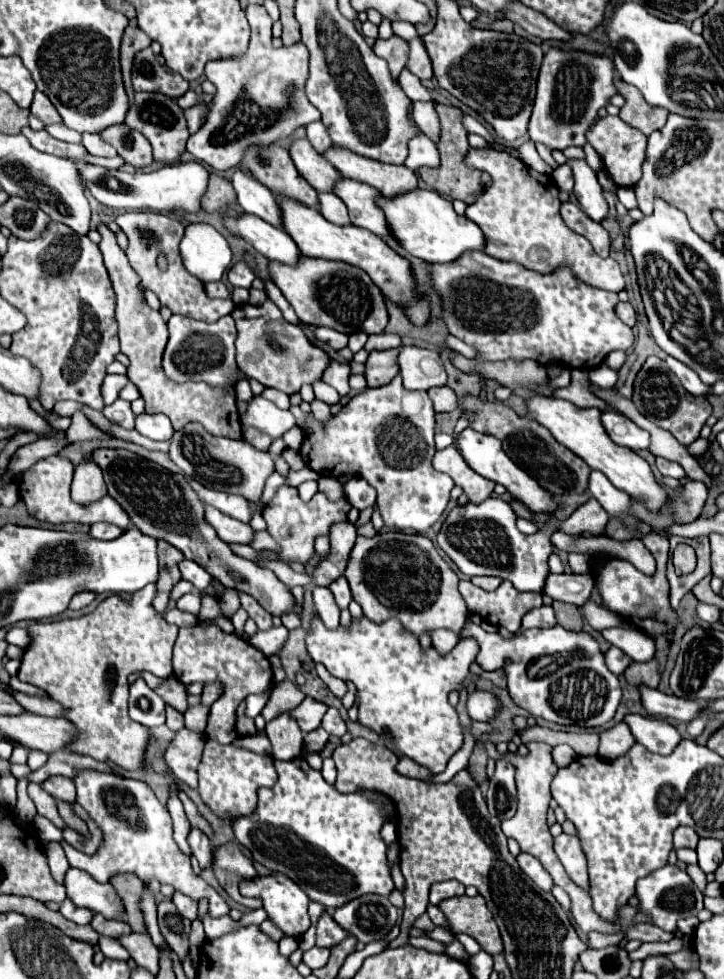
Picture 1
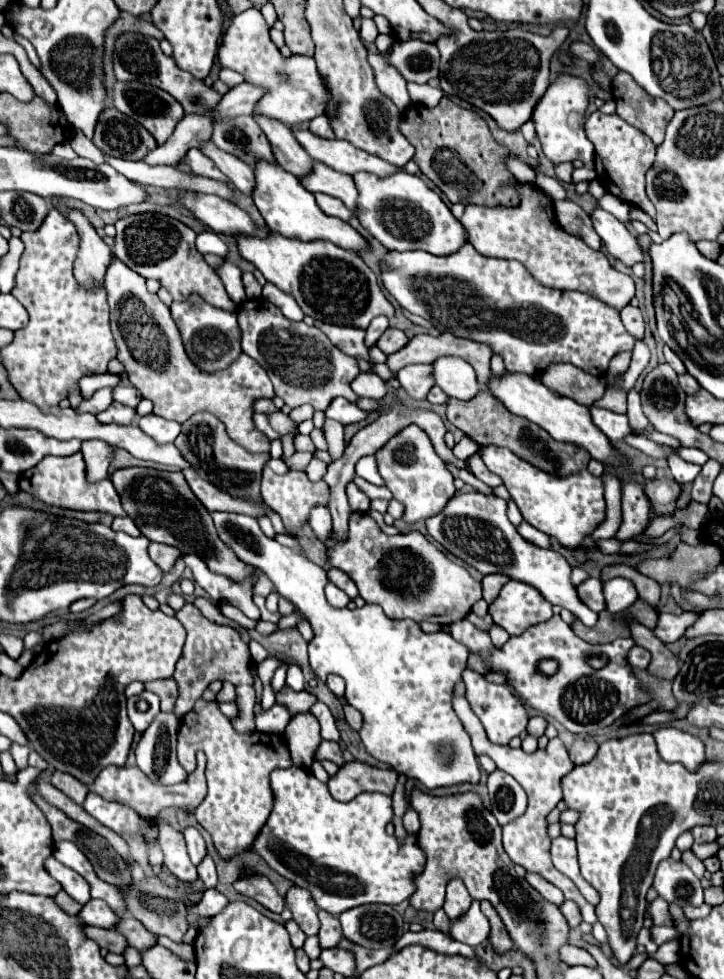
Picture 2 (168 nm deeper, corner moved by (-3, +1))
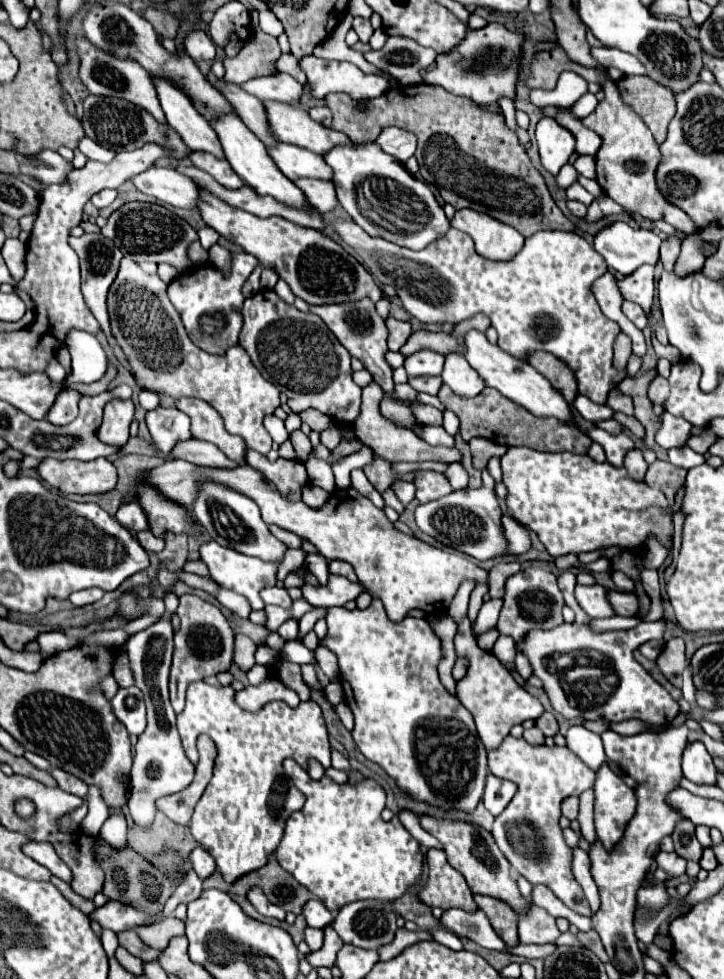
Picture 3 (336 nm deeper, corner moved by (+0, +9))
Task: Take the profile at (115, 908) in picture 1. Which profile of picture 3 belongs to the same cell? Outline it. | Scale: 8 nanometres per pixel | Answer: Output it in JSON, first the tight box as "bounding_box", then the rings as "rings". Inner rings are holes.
{"bounding_box":[23,842,71,882],"rings":[[[29,842],[23,846],[23,852],[33,858],[35,862],[39,862],[41,866],[45,866],[47,870],[51,870],[57,878],[61,878],[63,882],[71,882],[71,870],[65,866],[65,862],[61,862],[61,858],[57,856],[57,852],[53,850],[53,846],[49,842]]]}

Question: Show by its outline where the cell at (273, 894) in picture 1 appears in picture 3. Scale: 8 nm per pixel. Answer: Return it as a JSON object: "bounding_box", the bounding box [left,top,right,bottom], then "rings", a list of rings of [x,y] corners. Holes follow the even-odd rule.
{"bounding_box":[301,900,333,928],"rings":[[[319,900],[305,902],[301,908],[301,914],[303,914],[307,926],[311,926],[311,928],[325,928],[333,920],[333,914]]]}

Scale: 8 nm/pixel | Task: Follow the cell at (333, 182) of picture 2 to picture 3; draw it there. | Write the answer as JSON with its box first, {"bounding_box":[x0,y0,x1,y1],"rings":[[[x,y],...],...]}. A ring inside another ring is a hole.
{"bounding_box":[267,144,333,180],"rings":[[[277,144],[267,150],[275,160],[277,168],[291,180],[299,178],[317,178],[317,180],[333,180],[333,168],[321,158],[305,148],[297,148],[293,144]]]}

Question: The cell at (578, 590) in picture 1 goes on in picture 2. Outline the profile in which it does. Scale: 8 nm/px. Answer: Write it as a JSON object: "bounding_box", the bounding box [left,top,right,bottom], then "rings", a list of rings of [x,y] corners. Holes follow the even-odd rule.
{"bounding_box":[578,578,606,612],"rings":[[[590,578],[584,584],[578,586],[578,594],[580,598],[584,598],[582,602],[586,606],[590,606],[594,612],[602,612],[606,610],[606,598],[604,598],[604,590],[602,590],[602,582],[598,578]]]}

